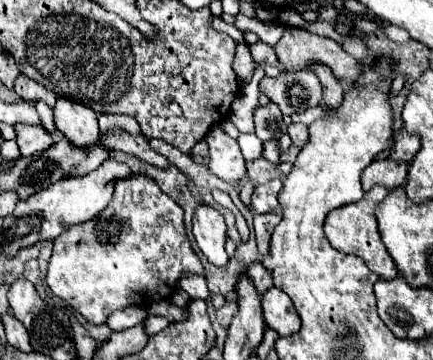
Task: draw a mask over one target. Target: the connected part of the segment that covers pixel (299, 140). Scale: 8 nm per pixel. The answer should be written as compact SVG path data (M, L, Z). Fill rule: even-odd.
M290 123L288 125L288 135L292 137L292 143L302 149L308 143L308 127L304 123Z

